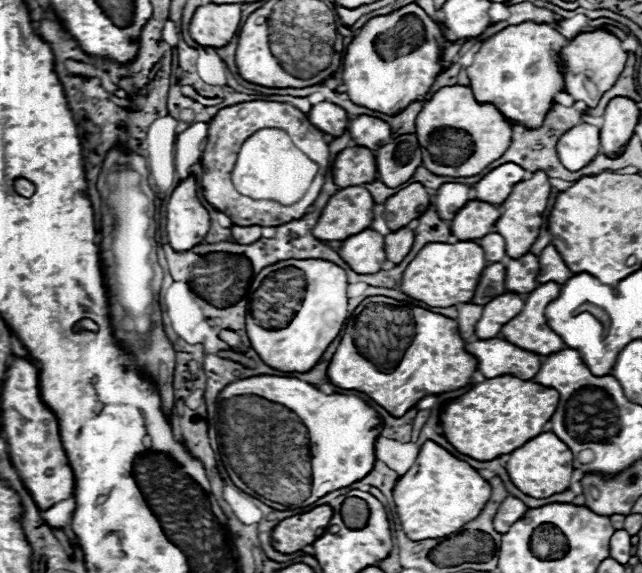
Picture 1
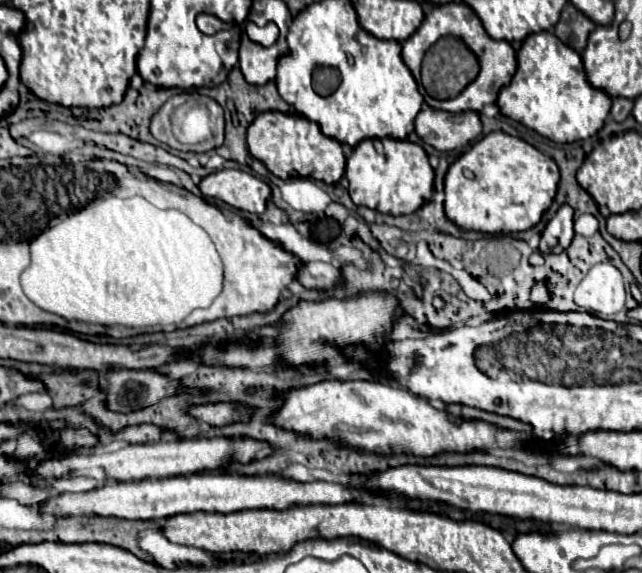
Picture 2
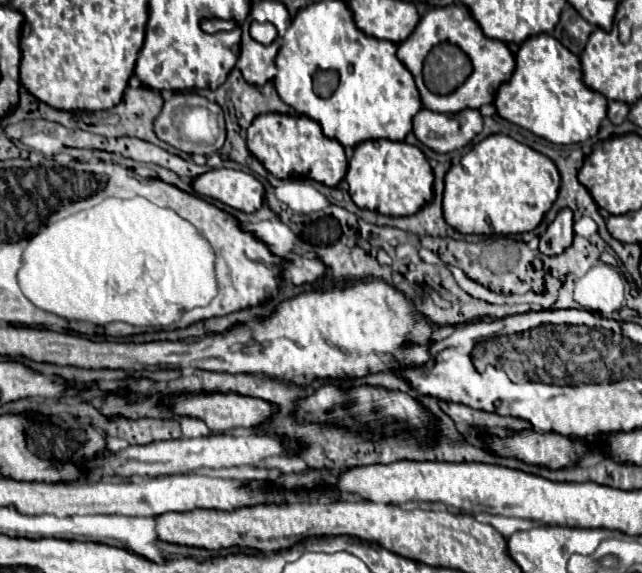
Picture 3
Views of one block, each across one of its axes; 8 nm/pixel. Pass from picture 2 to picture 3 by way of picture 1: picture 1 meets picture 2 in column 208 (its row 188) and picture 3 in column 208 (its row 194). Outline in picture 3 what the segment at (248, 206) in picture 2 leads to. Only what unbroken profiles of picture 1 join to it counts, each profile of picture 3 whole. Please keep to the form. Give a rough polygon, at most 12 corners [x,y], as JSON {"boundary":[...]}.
{"boundary":[[232,168],[208,170],[192,188],[240,212],[256,212],[264,186]]}

